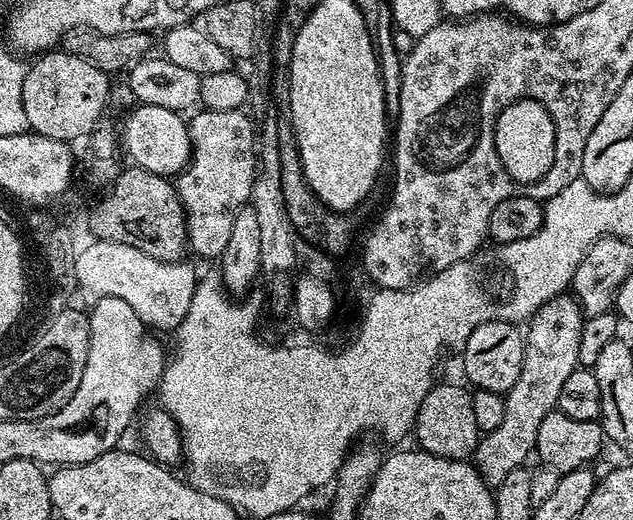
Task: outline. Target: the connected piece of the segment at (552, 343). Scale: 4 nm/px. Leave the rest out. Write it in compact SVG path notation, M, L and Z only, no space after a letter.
M566 292L548 299L529 318L524 330L524 364L520 364L520 376L516 384L504 395L504 420L497 428L485 431L472 455L473 465L477 466L483 480L491 487L498 487L508 472L523 469L527 465L526 461L535 453L536 436L540 433L544 416L558 408L560 391L564 389L568 376L579 369L583 321L578 299Z

